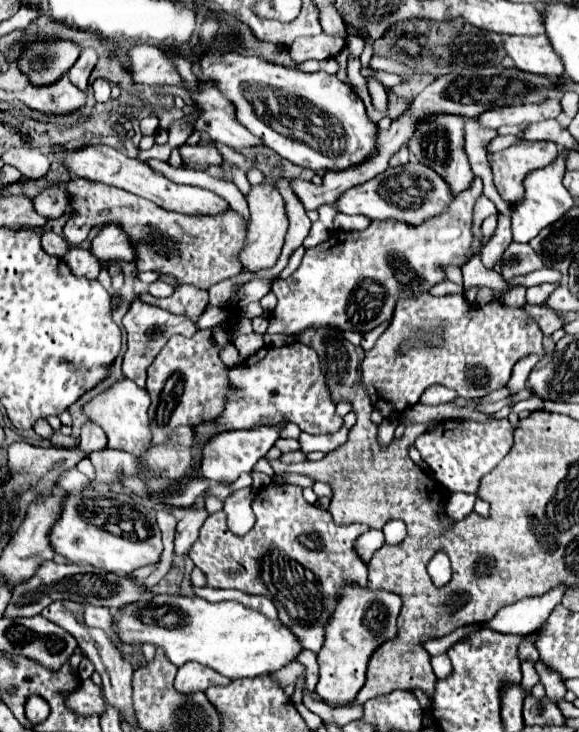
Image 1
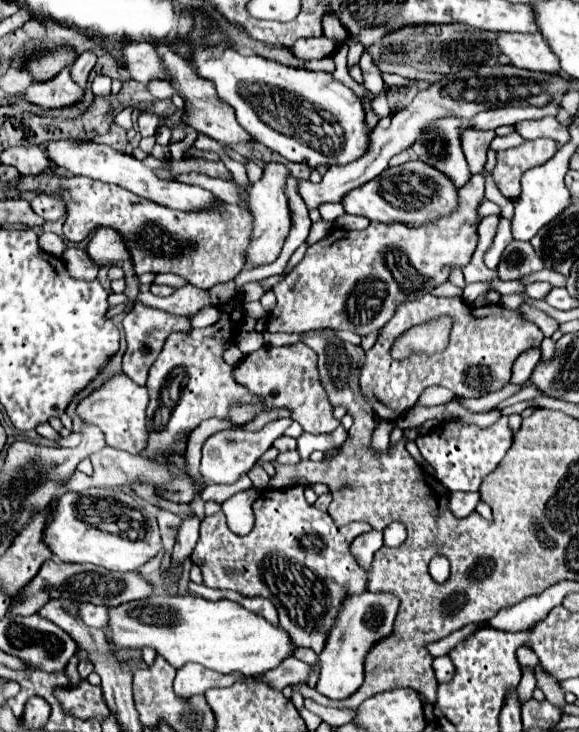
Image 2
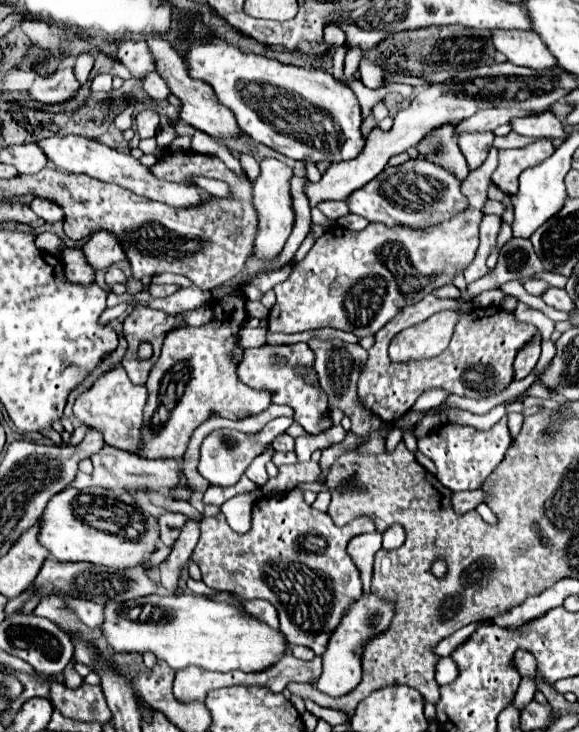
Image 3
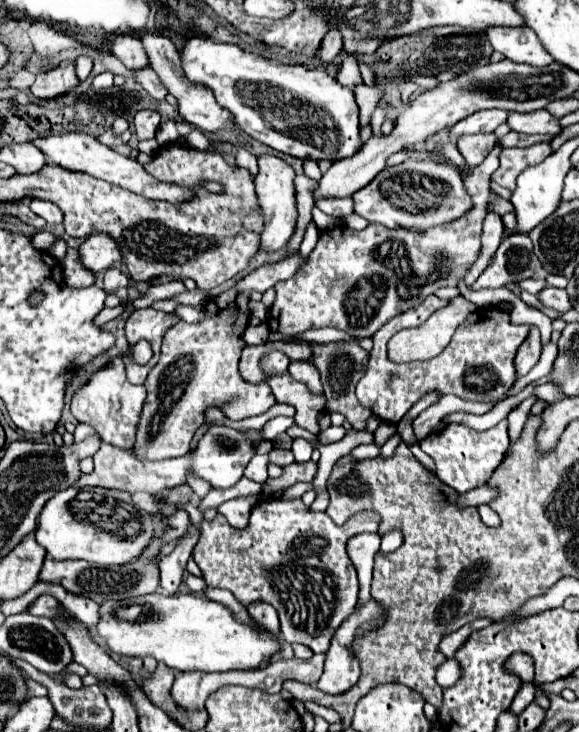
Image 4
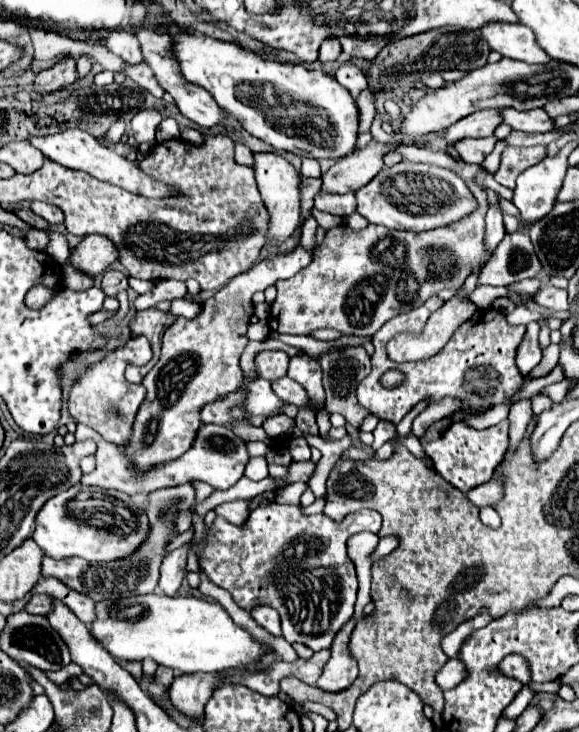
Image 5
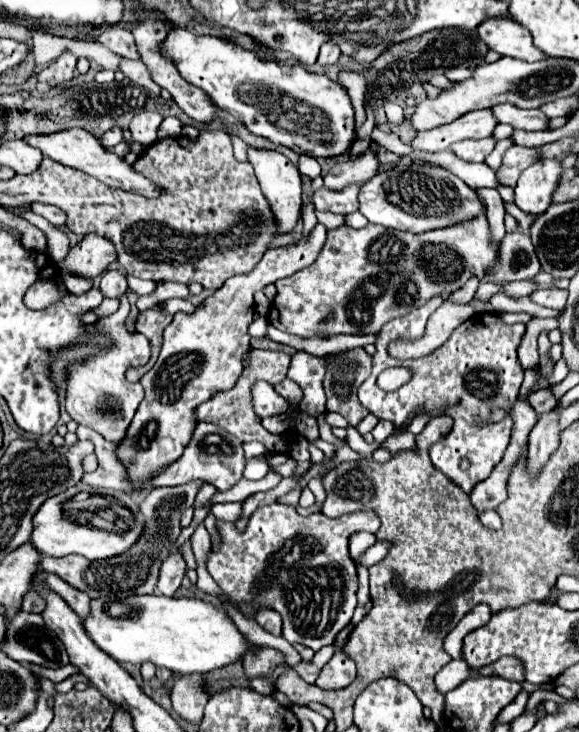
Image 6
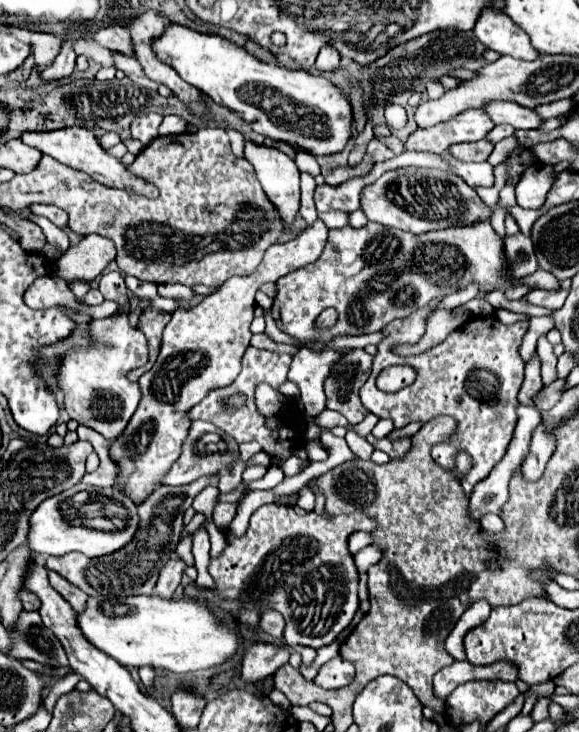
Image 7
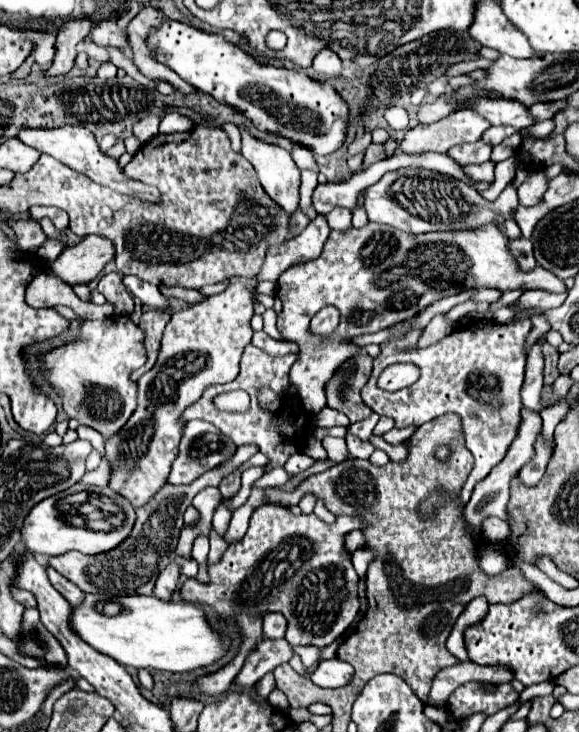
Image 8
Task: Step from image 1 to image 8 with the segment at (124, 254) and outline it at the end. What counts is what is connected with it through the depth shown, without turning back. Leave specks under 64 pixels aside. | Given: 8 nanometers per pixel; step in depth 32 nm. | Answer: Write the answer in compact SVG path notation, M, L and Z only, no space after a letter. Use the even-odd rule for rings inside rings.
M86 236L80 244L66 248L50 266L66 284L88 284L114 258L114 244L102 236Z

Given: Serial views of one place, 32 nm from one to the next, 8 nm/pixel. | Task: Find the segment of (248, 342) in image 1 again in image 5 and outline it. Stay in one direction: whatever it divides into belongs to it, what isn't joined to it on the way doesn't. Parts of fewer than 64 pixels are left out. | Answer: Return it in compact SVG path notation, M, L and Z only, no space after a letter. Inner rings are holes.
M262 320L250 324L250 328L248 328L248 332L246 332L248 340L264 340L264 338L268 338L268 334L270 334L270 328L268 328L268 324L262 322Z

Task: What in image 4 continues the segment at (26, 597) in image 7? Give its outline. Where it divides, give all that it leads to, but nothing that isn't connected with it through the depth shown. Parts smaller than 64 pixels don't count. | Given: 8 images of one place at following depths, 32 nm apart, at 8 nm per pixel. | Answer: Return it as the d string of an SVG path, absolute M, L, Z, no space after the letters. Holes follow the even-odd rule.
M42 594L36 602L32 602L32 606L30 606L30 614L34 614L34 616L46 616L46 618L58 618L60 614L62 614L62 604L54 598L54 596L50 596L50 594Z

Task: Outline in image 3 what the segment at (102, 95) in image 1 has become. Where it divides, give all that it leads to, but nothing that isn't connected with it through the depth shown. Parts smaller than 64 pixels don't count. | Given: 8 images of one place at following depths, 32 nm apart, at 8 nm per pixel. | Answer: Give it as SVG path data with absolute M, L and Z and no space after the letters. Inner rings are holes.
M98 74L92 80L92 90L94 92L108 92L112 88L112 76L110 74Z

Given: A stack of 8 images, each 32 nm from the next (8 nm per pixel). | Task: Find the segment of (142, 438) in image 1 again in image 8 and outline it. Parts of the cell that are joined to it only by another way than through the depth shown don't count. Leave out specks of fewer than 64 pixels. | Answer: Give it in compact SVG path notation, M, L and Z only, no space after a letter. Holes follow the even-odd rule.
M128 316L86 320L78 342L42 356L44 374L62 396L68 418L76 418L80 424L98 430L104 438L118 434L136 410L138 386L130 380L130 372L144 362L144 334Z

